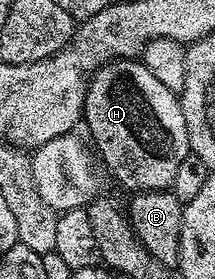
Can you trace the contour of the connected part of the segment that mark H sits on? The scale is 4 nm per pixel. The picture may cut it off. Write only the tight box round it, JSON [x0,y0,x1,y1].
[83,58,191,192]

